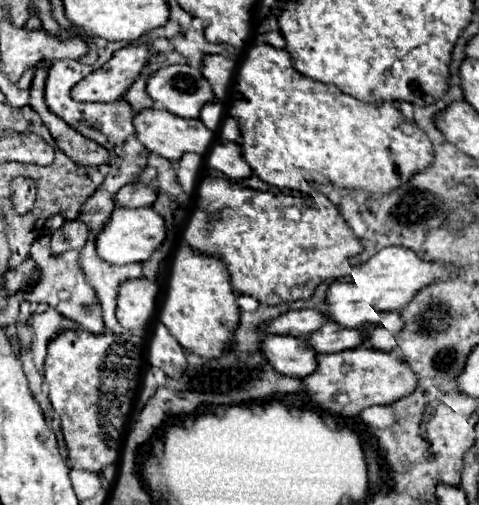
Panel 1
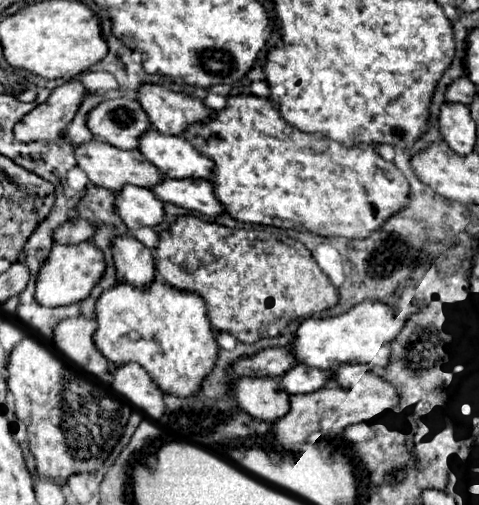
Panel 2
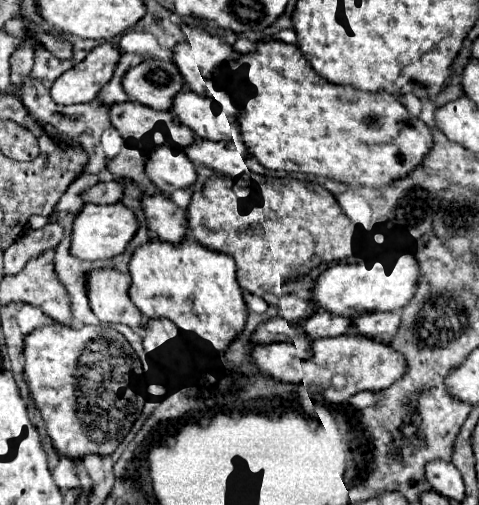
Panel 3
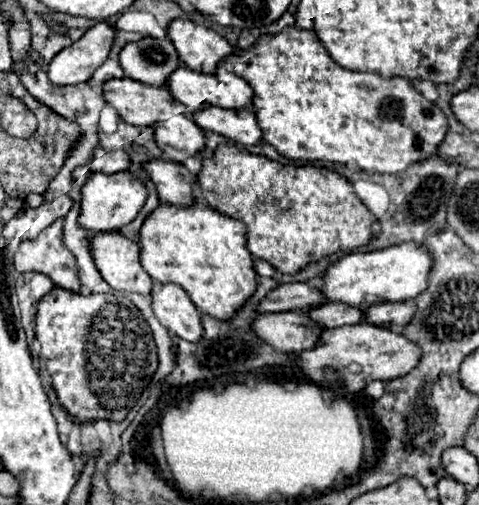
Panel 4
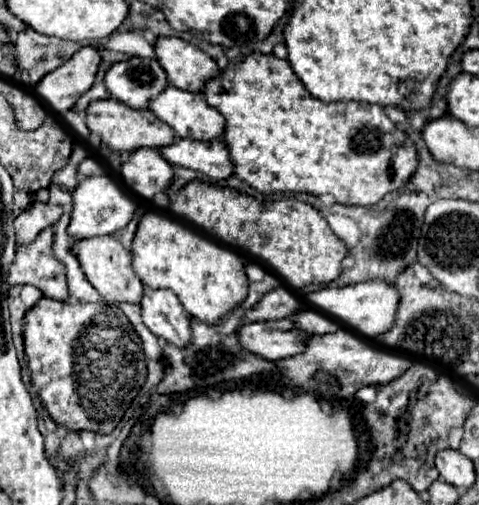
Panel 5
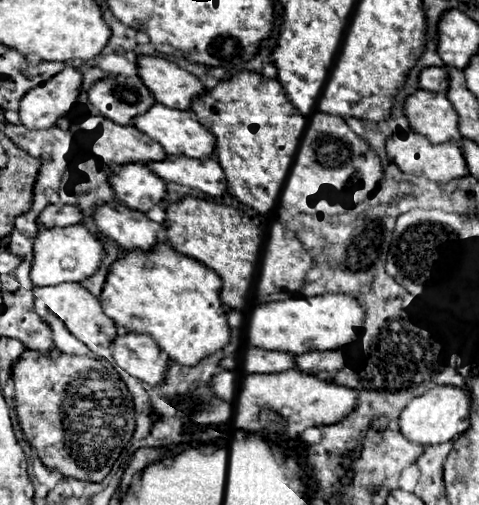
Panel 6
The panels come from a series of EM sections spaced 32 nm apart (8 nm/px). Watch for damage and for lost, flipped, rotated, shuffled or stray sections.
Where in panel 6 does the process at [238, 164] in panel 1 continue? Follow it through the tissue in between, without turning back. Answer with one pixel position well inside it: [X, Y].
[207, 176]

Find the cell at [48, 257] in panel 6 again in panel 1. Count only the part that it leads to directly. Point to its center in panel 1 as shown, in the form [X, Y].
[132, 234]

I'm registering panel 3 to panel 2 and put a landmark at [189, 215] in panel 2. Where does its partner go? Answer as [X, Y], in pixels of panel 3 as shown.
[225, 180]

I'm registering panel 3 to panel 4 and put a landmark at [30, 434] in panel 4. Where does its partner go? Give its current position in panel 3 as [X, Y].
[18, 466]

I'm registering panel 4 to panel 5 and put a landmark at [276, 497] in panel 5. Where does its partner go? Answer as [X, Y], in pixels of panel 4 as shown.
[283, 488]

